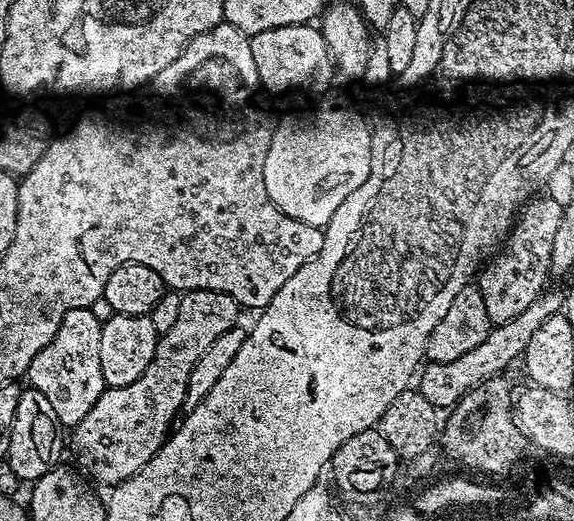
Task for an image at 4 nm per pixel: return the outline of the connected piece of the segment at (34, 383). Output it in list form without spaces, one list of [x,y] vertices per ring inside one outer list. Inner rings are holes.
[[[76,308],[64,315],[50,343],[44,348],[40,348],[40,352],[36,352],[36,356],[28,364],[24,375],[25,381],[30,381],[28,382],[29,389],[40,392],[43,403],[48,407],[59,427],[74,428],[80,424],[80,420],[83,420],[84,416],[92,411],[92,406],[100,400],[102,392],[107,389],[104,376],[100,372],[101,331],[102,323],[98,322],[95,316],[92,316],[90,309]]]

